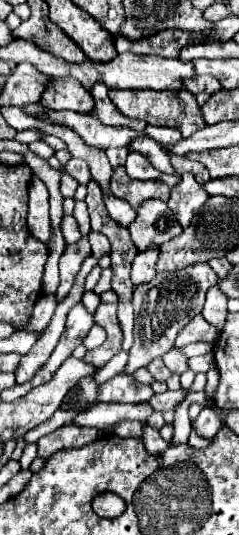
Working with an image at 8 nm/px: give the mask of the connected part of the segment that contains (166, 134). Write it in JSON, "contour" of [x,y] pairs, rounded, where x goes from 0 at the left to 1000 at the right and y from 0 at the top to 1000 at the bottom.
{"contour":[[[611,236],[611,254],[619,258],[636,258],[636,262],[653,262],[695,284],[703,284],[703,273],[711,269],[736,269],[762,254],[753,254],[753,247],[745,243],[728,243],[728,239],[669,239],[669,236]]]}

